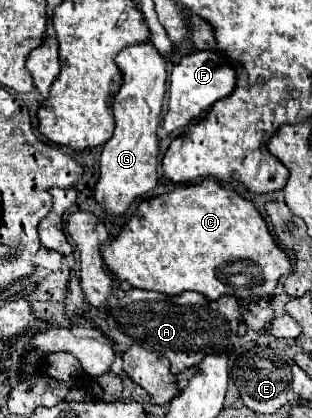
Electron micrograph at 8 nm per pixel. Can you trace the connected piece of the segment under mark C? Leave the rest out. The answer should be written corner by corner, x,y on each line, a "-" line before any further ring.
210,178
198,184
176,188
166,196
142,200
136,214
126,222
118,238
110,246
102,246
102,254
110,272
118,280
130,282
134,288
156,290
162,294
194,290
210,300
218,300
224,294
248,302
270,298
274,296
280,278
288,276
292,270
288,254
276,244
256,206
236,190
228,190

